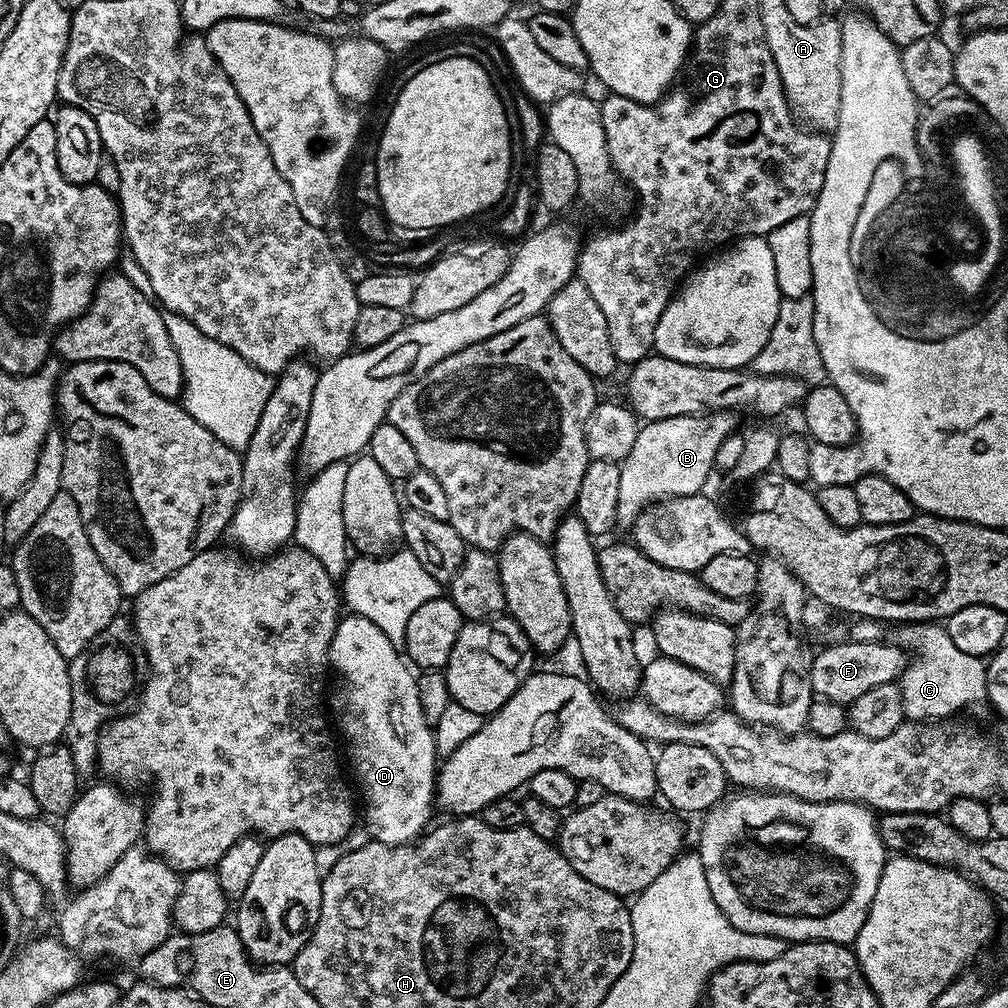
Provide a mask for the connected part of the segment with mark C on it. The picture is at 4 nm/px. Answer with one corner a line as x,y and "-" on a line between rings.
904,622
894,636
895,643
911,653
908,668
900,677
900,693
904,703
904,714
912,722
944,722
955,712
971,706
975,700
983,701
988,691
988,669
985,661
974,654
966,654
966,650
958,650
950,638
947,627
940,622

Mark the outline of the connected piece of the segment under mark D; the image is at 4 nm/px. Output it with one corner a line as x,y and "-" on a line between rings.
355,614
345,615
336,625
328,662
336,671
330,712
340,719
348,760
364,795
363,823
377,844
410,844
429,827
432,796
434,800
438,792
436,737
424,722
418,690
410,686
413,669
370,618

